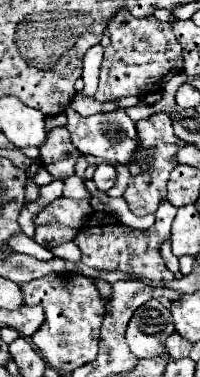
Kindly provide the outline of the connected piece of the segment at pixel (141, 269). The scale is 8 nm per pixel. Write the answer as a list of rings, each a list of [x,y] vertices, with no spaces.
[[[161,202],[157,210],[157,222],[149,230],[135,230],[121,224],[113,214],[93,212],[81,226],[77,238],[73,240],[81,250],[81,262],[97,270],[123,270],[127,274],[145,276],[149,280],[173,280],[173,274],[165,268],[165,262],[159,254],[159,244],[169,238],[171,222],[177,208],[169,202]]]

